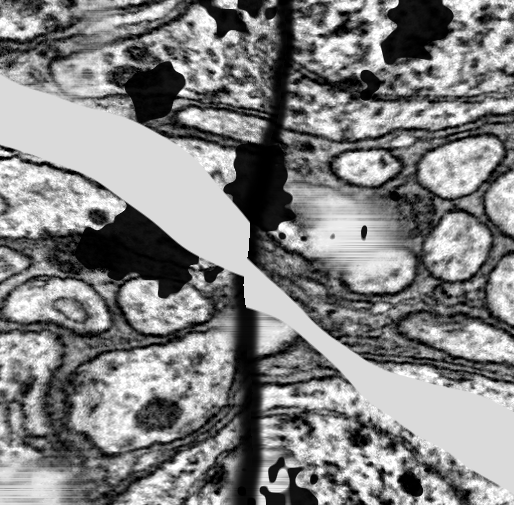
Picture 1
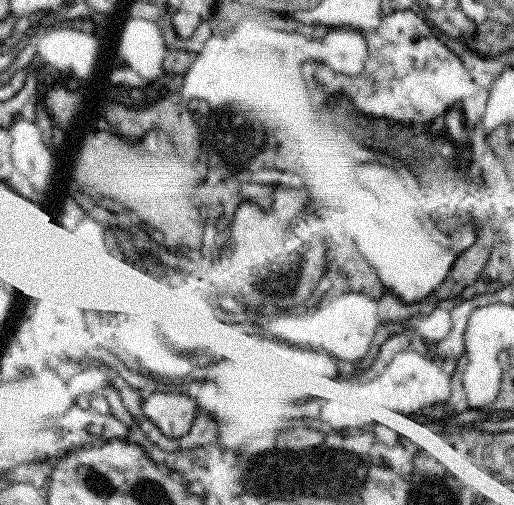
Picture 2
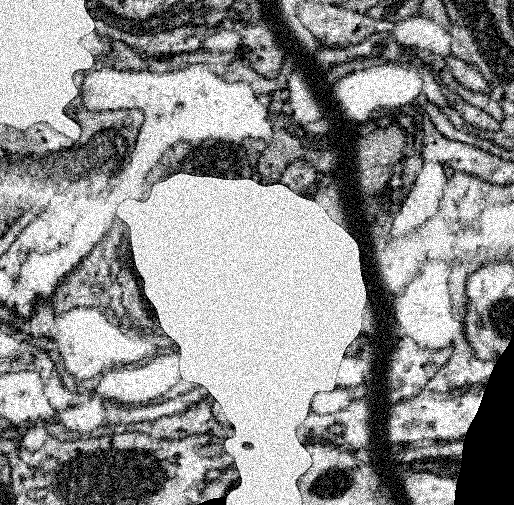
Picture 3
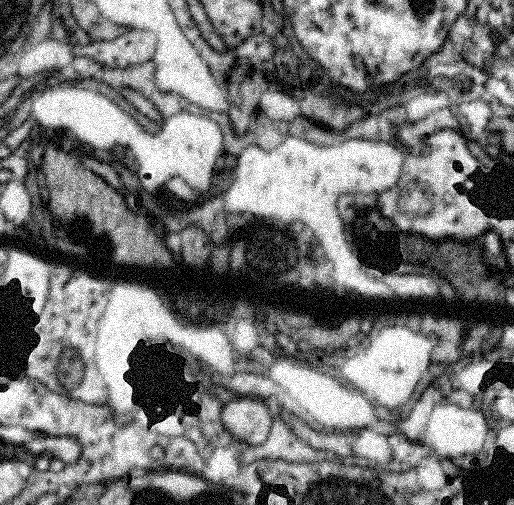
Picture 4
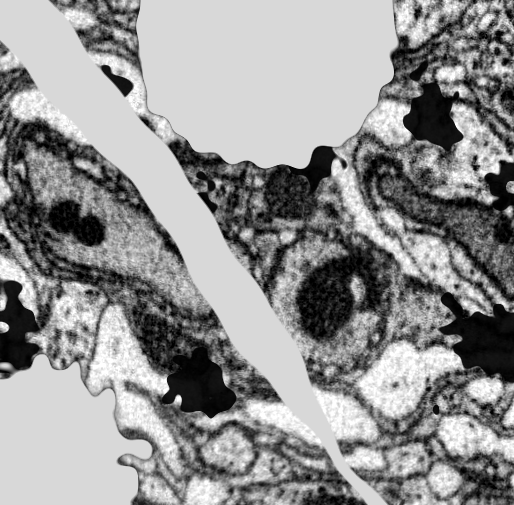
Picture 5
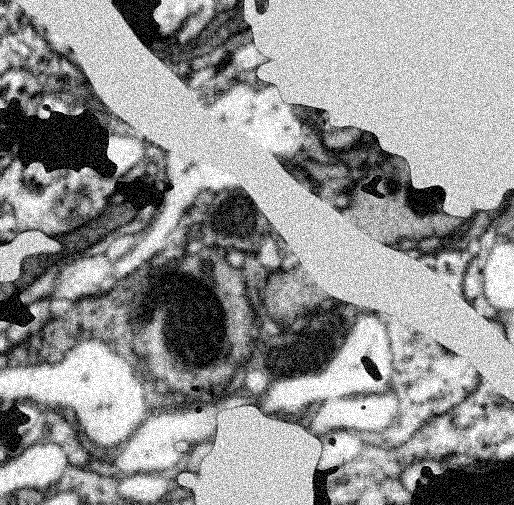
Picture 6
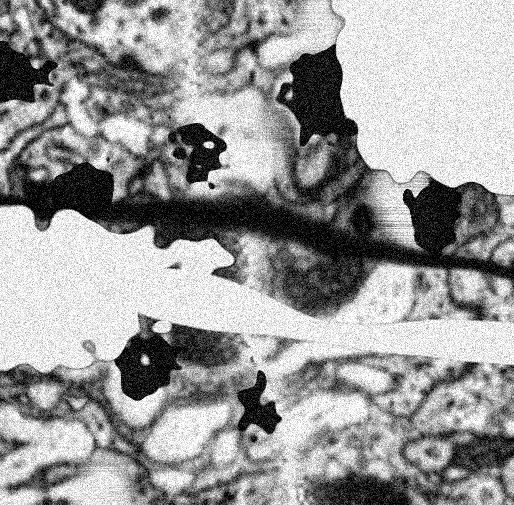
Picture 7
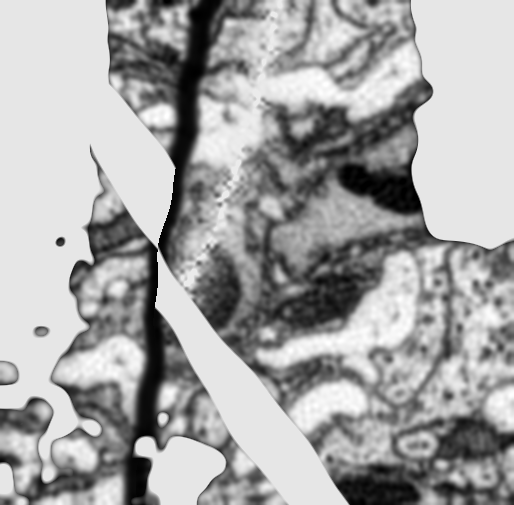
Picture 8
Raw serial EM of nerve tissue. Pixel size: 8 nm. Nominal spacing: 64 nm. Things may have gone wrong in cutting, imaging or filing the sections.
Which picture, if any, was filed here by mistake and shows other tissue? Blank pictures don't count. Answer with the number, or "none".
1

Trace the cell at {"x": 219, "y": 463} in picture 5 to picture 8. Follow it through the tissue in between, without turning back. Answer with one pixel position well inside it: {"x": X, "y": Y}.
{"x": 215, "y": 423}

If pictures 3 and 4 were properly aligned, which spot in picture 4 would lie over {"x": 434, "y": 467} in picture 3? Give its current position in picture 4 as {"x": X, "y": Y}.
{"x": 5, "y": 459}

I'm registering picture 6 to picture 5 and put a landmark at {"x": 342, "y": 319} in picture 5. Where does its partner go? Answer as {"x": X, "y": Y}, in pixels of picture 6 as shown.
{"x": 177, "y": 342}

